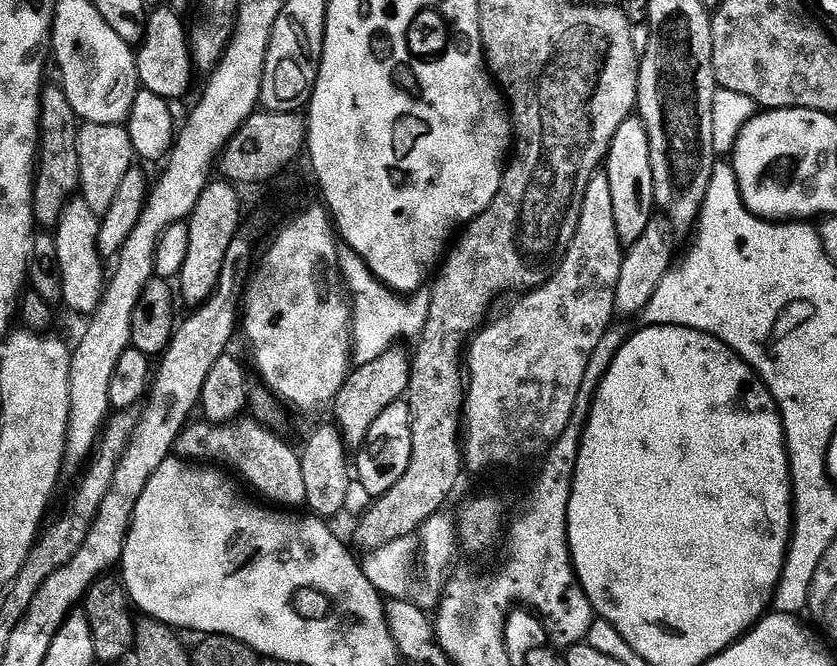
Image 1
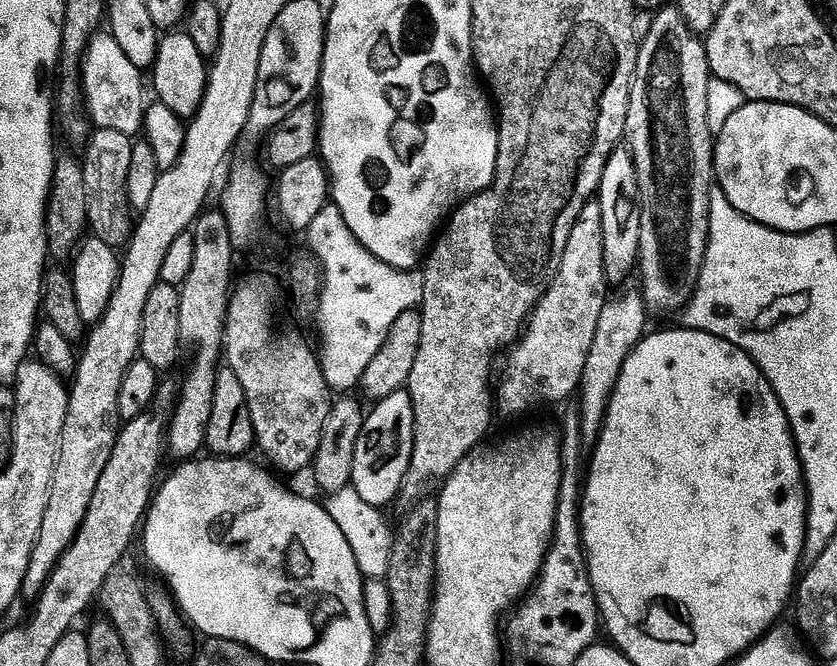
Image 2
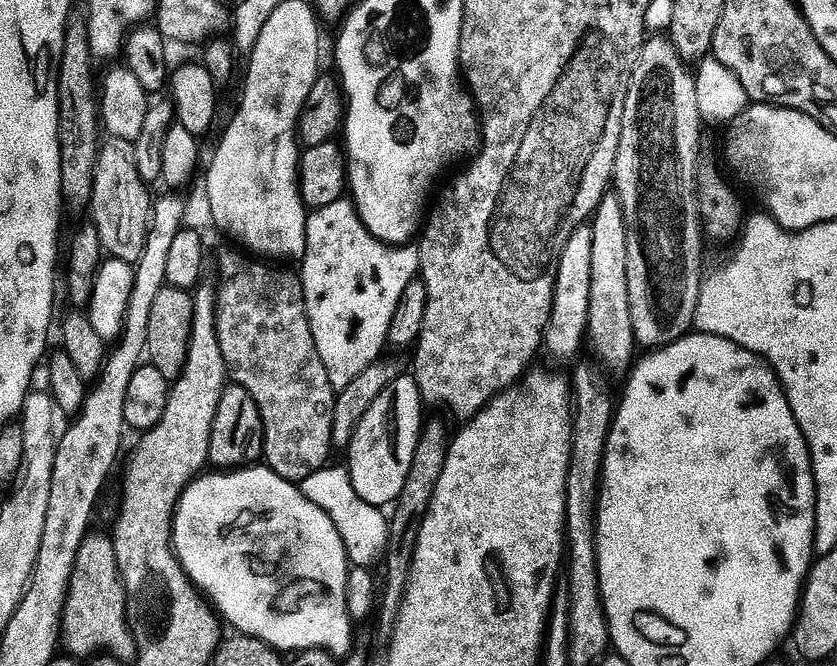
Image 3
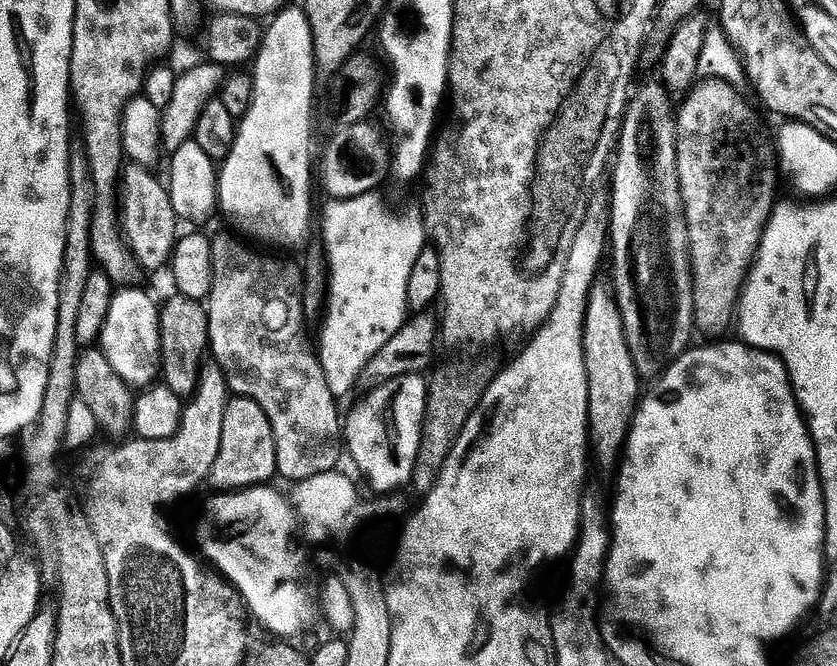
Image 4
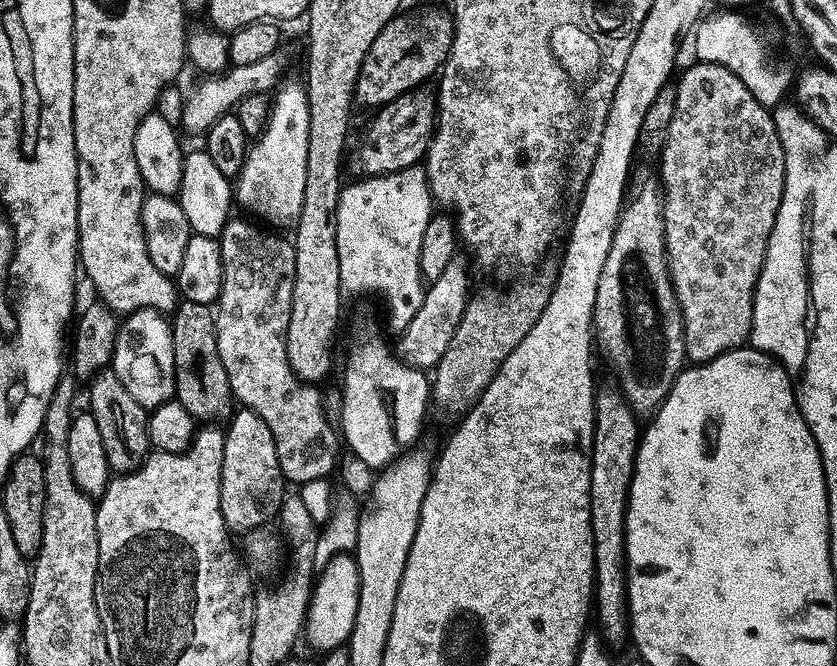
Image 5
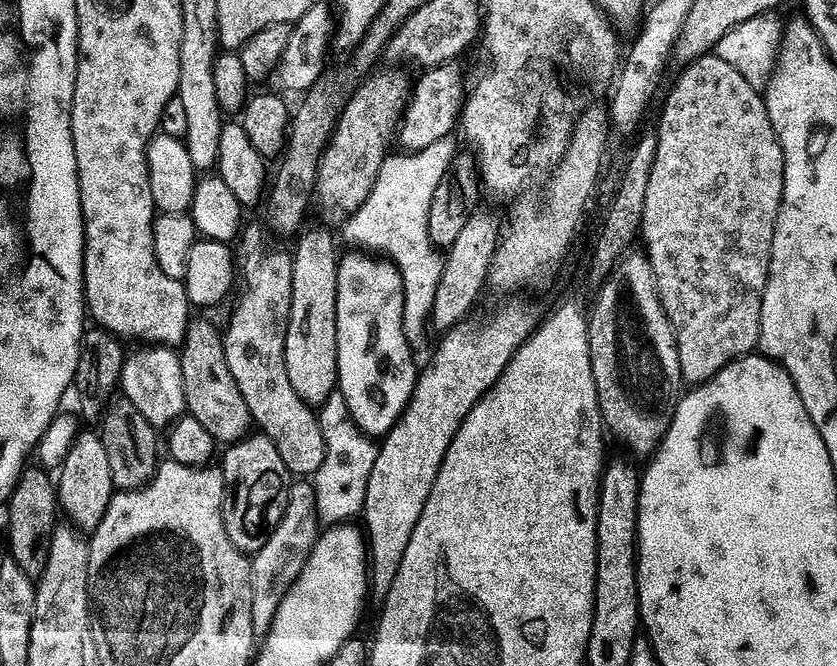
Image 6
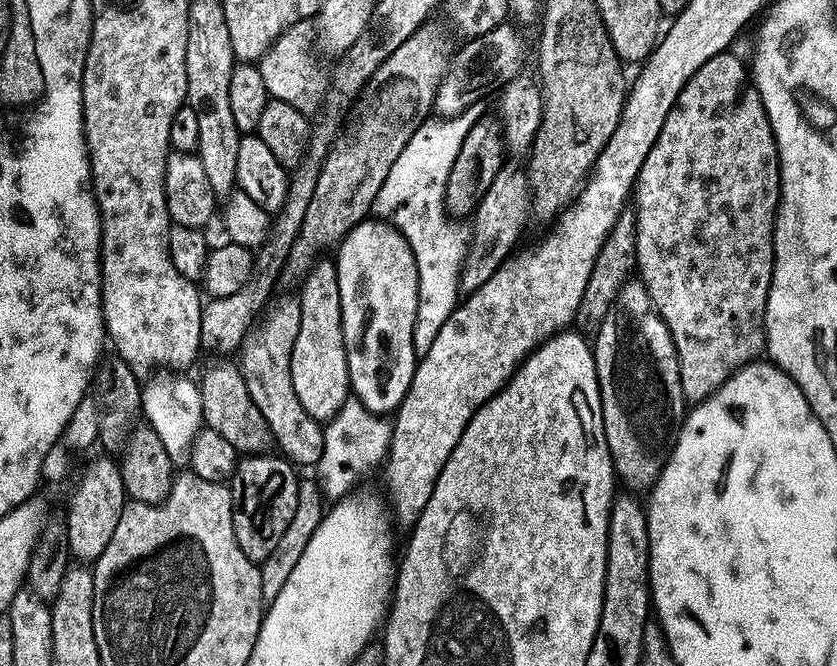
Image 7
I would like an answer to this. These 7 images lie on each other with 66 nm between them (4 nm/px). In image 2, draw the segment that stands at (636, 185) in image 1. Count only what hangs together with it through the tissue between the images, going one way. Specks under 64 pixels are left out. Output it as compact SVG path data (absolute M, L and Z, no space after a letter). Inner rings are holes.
M617 147L608 159L606 170L598 193L598 203L602 210L602 254L604 273L609 285L623 285L628 275L635 270L640 260L640 214L637 204L636 168L632 164L632 153L627 147Z

